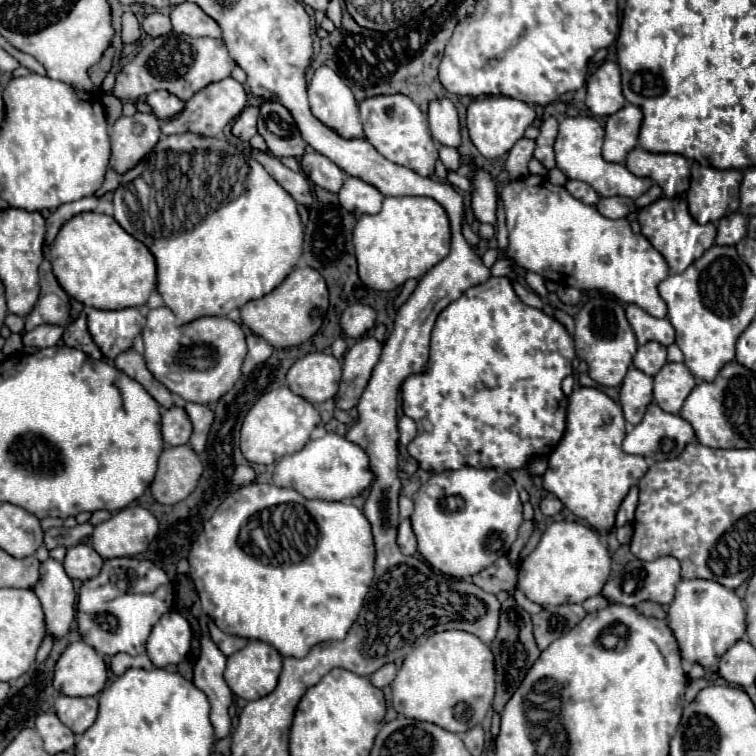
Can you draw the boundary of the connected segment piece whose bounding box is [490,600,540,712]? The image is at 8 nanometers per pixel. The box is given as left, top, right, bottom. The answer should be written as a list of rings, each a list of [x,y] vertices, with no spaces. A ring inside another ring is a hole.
[[[506,600],[500,608],[500,628],[498,628],[498,634],[496,634],[490,650],[496,658],[496,696],[494,696],[492,706],[496,712],[502,712],[502,706],[510,700],[514,690],[524,680],[526,672],[532,668],[532,664],[540,656],[540,650],[538,650],[534,636],[532,636],[530,614],[524,608],[520,608],[514,600]]]

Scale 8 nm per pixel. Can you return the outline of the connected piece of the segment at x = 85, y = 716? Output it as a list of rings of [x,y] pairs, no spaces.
[[[60,696],[54,704],[56,716],[62,724],[66,724],[74,734],[82,734],[88,730],[98,714],[98,700],[94,696],[88,698],[70,698]]]

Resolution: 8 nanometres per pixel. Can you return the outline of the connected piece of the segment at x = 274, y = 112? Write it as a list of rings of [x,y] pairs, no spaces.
[[[262,102],[258,112],[258,134],[266,140],[270,154],[276,158],[302,156],[306,142],[292,114],[280,102]]]

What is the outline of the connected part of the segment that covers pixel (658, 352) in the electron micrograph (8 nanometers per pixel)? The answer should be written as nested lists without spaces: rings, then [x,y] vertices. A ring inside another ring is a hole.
[[[648,342],[638,346],[634,356],[634,366],[648,376],[656,376],[656,372],[666,364],[666,348],[658,342]]]

